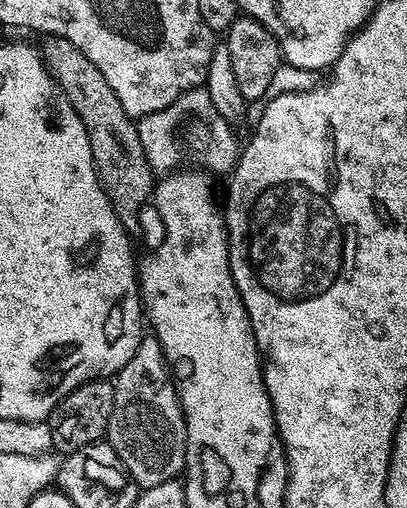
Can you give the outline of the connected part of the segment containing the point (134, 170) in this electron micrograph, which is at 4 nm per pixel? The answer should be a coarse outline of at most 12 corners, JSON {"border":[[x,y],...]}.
{"border":[[62,37],[43,59],[87,127],[119,223],[137,235],[155,174],[103,71]]}

